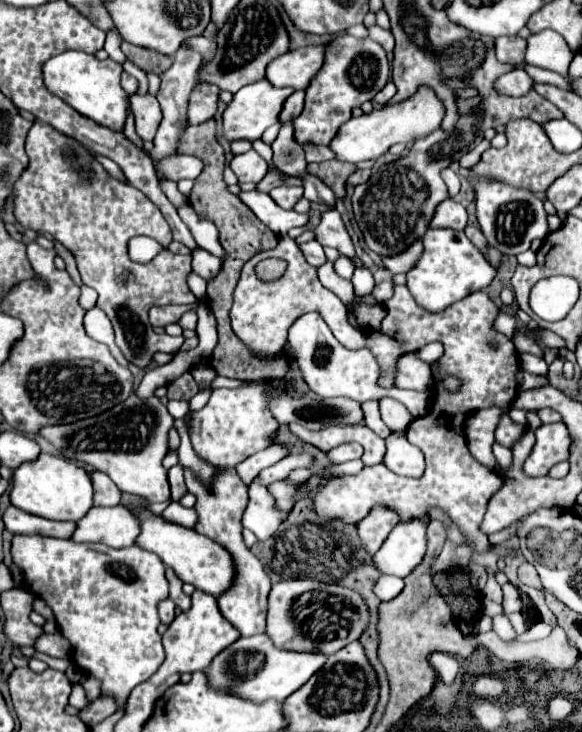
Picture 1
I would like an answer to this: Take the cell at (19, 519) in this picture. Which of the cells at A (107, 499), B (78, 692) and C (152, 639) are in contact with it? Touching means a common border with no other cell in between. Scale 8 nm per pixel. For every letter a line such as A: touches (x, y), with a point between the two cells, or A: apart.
A: apart
B: apart
C: touches (42, 535)

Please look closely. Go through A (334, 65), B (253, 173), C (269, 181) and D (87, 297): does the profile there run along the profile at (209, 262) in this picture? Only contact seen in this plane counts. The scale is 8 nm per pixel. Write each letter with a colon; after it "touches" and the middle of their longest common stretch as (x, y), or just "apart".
A: apart
B: apart
C: apart
D: apart

